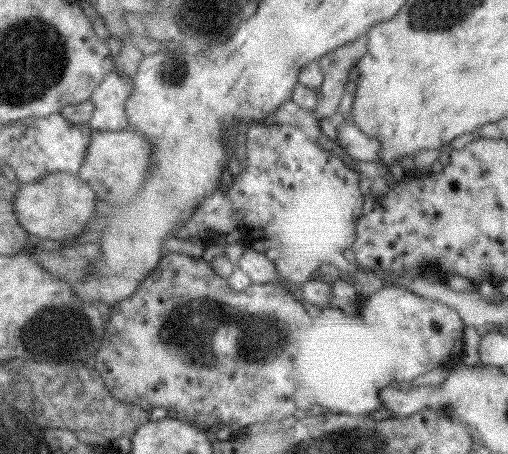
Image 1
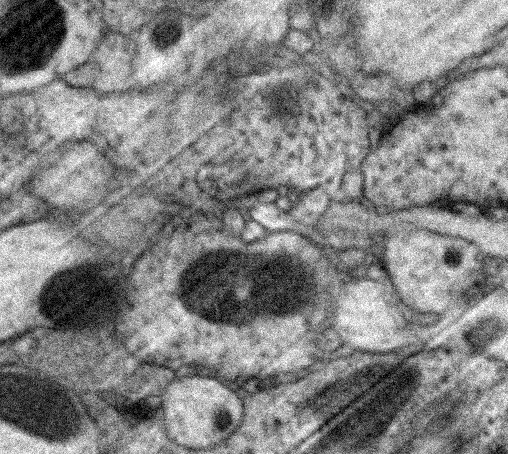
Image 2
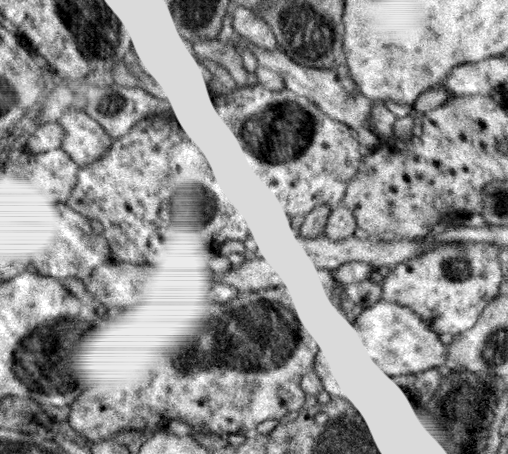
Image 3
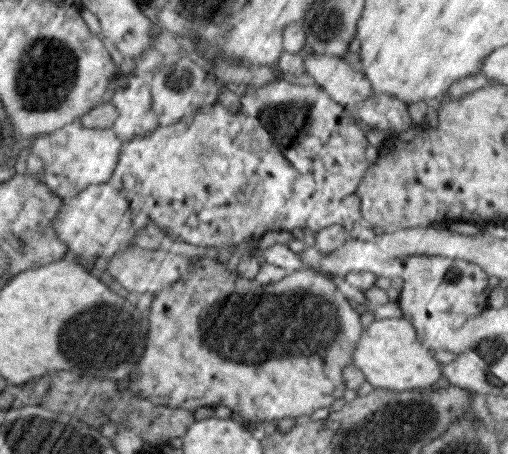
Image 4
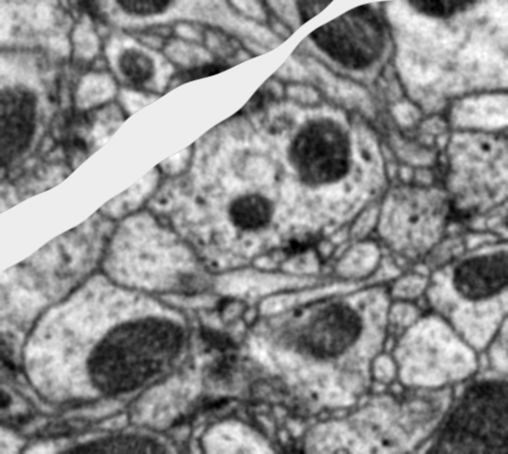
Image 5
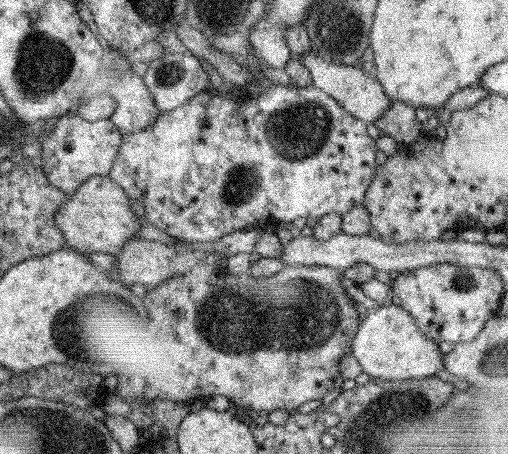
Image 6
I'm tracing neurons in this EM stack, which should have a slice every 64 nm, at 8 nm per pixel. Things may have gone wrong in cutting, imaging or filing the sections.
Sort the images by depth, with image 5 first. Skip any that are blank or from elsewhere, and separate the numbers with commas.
5, 3, 6, 4, 2, 1

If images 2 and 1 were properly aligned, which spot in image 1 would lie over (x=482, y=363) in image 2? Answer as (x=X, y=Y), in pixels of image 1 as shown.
(x=458, y=433)

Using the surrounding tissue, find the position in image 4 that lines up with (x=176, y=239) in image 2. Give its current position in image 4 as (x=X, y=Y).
(x=190, y=280)

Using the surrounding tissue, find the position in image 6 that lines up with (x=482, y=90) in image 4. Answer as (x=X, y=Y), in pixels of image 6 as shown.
(x=490, y=99)

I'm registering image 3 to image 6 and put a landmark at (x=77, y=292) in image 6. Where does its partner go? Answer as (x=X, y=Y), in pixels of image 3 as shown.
(x=37, y=317)

